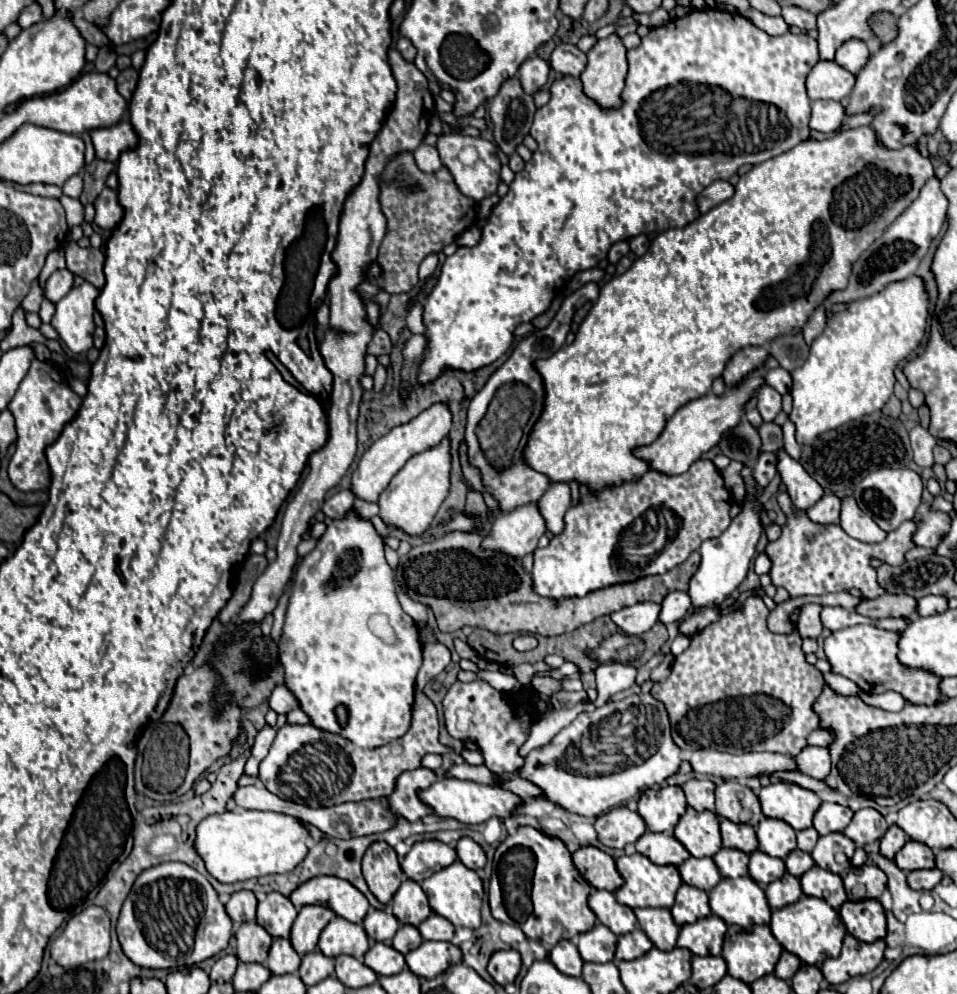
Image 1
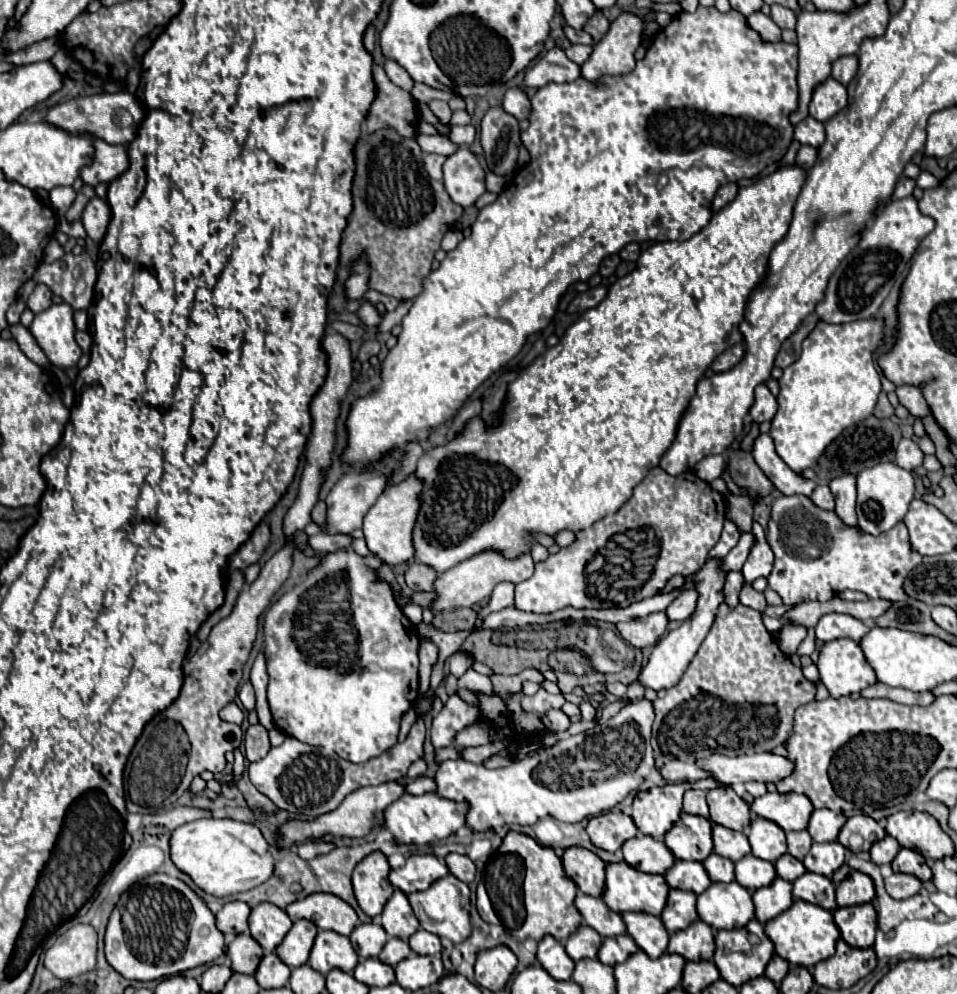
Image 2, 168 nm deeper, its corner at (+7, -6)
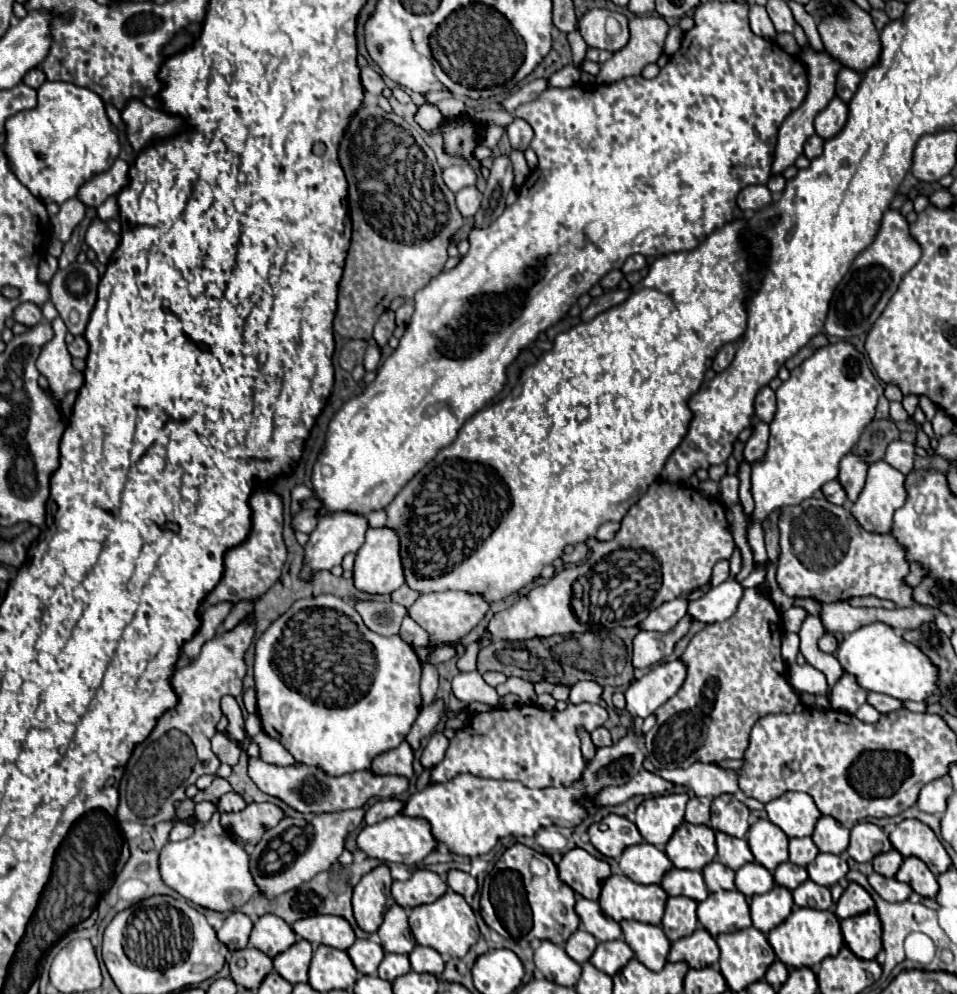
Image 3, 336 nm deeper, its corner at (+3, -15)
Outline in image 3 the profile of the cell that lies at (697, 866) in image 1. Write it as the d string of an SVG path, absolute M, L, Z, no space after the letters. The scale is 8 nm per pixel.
M672 869L664 875L660 887L668 895L684 895L694 901L704 901L708 897L708 889L704 885L700 871L688 871L688 869Z

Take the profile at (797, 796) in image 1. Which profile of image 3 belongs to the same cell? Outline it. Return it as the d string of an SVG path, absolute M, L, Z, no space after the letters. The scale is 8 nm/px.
M788 791L778 799L768 801L766 811L770 821L778 825L788 837L812 835L814 825L820 819L820 811L814 805L814 799L798 791Z

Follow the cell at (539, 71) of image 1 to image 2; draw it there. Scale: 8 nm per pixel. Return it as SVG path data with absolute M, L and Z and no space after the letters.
M508 88L504 96L504 110L518 120L524 120L530 114L530 98L522 88Z

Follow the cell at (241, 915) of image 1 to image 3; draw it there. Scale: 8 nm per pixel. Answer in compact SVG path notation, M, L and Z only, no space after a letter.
M234 911L230 913L230 917L224 921L222 929L218 929L218 939L230 949L244 949L248 945L248 937L252 931L252 921L248 919L248 915Z

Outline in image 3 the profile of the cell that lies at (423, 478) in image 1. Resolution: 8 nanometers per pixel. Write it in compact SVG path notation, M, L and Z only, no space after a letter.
M380 527L380 529L368 529L366 541L356 553L354 561L354 587L368 595L386 595L396 591L400 585L404 585L404 573L402 573L402 561L400 561L400 543L398 535L392 529Z

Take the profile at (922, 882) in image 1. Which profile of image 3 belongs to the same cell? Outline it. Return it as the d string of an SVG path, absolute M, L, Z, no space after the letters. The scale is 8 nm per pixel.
M872 873L868 875L868 883L872 885L872 889L884 899L884 901L906 901L908 895L912 893L912 889L906 883L900 883L896 879L888 879L884 875Z

